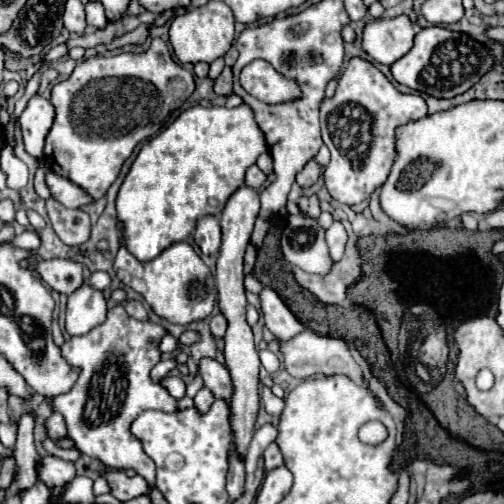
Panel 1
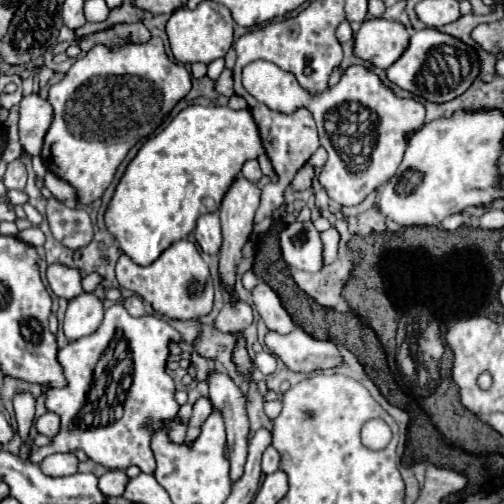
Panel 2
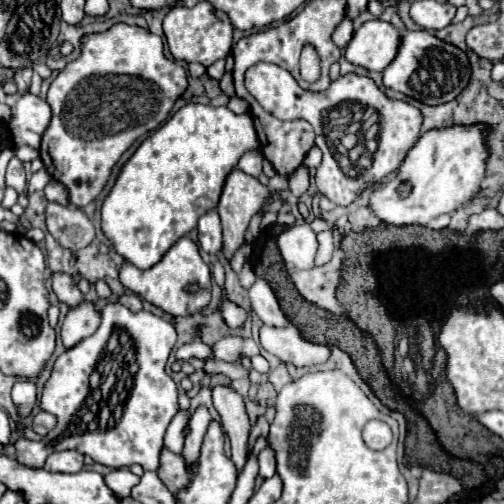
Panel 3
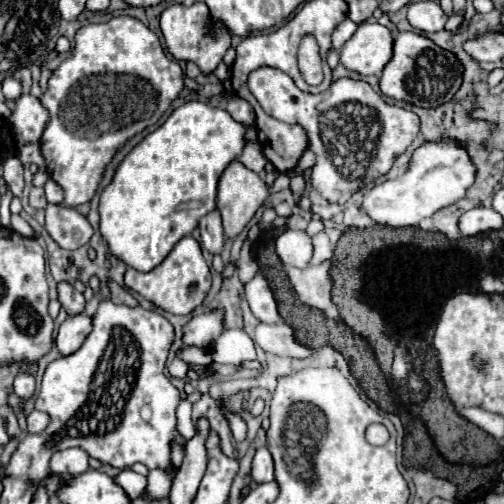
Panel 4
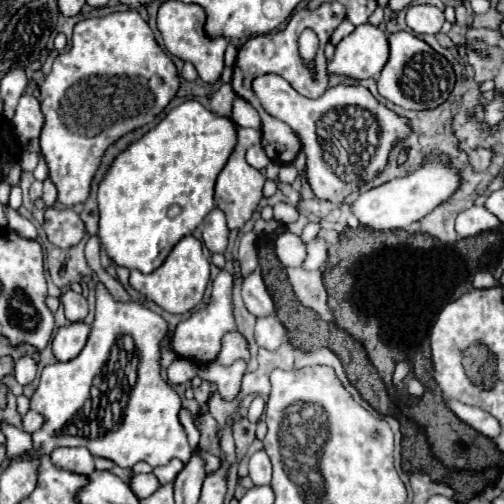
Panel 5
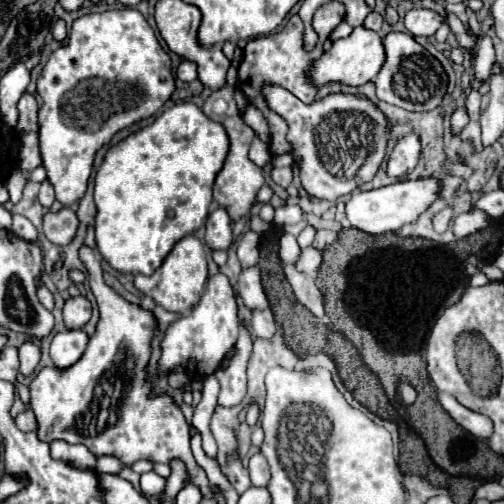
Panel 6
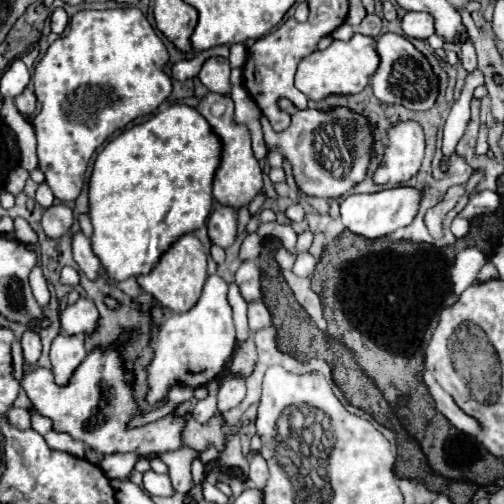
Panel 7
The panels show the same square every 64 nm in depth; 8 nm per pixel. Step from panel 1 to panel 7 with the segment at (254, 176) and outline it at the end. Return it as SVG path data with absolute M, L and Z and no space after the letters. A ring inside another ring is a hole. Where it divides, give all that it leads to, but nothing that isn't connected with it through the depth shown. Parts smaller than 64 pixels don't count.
M234 86L232 88L232 100L236 104L236 116L240 116L240 124L244 124L250 130L252 136L252 150L254 156L260 160L266 156L266 144L262 138L262 126L260 126L260 108L258 104L252 100L252 96L248 94L248 90L244 86Z

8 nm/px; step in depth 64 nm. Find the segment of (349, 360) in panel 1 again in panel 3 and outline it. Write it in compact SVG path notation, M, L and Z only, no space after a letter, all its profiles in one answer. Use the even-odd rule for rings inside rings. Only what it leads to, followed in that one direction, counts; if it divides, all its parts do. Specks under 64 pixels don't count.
M286 324L284 328L262 326L260 328L260 346L280 358L286 364L294 366L312 366L328 360L328 346L312 344L304 340L294 324Z

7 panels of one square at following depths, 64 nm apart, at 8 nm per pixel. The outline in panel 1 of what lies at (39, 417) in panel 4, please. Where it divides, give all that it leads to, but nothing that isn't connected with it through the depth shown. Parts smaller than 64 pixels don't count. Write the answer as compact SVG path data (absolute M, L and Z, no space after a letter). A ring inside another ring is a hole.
M52 414L48 420L44 420L44 428L46 428L46 434L48 438L52 440L60 440L66 436L66 424L64 424L64 418L60 414Z

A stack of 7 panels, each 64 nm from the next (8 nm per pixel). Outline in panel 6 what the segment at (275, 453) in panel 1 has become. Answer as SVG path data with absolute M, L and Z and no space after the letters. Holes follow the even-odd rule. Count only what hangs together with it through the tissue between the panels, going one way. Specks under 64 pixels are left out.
M260 452L250 458L248 470L250 470L250 480L252 480L254 486L266 486L268 484L268 480L270 480L270 468L268 468L266 458Z

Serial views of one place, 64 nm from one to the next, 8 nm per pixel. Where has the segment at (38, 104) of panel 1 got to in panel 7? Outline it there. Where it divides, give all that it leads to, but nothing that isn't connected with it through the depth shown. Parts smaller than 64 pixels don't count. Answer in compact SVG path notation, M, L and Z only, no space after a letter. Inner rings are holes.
M26 88L20 96L16 96L14 104L16 104L16 108L18 108L20 114L32 114L34 108L36 108L36 96L34 96L32 90Z

